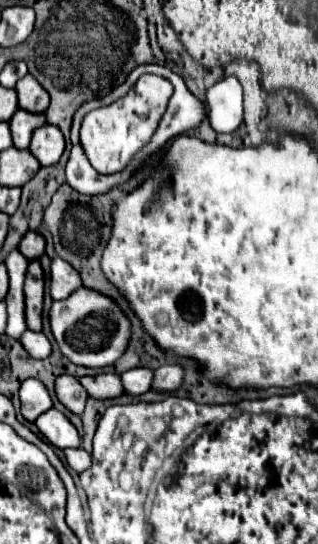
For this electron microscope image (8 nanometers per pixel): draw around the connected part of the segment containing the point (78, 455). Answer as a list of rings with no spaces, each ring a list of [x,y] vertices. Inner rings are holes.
[[[67,448],[65,456],[67,456],[67,464],[75,472],[83,472],[87,470],[87,466],[91,466],[91,454],[85,448]]]

